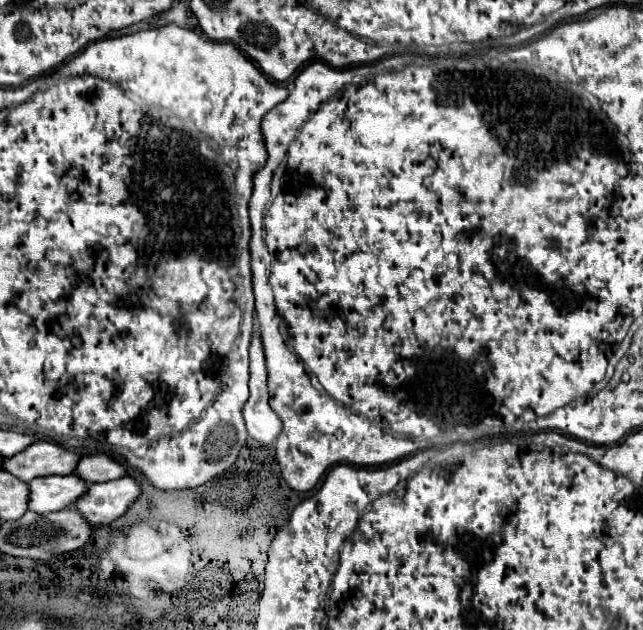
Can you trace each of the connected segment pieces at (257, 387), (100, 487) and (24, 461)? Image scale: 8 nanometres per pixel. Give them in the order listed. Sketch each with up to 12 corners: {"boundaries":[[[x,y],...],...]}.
{"boundaries":[[[253,330],[251,396],[243,408],[247,432],[271,444],[281,420],[269,406],[265,354]],[[131,476],[89,484],[75,506],[91,524],[111,524],[139,496]],[[39,440],[7,458],[23,482],[73,474],[81,456]]]}

